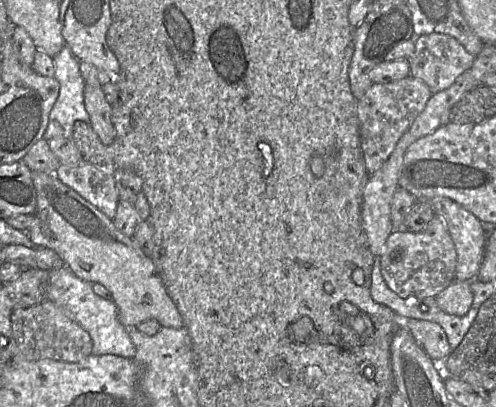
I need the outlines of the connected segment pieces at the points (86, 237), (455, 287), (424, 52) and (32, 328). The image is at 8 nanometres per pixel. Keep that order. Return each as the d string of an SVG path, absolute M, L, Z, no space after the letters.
M31 171L36 190L37 206L34 219L25 231L35 246L54 250L64 261L65 266L77 277L90 283L105 286L112 294L112 301L118 308L119 321L128 329L138 324L155 320L162 327L184 328L183 318L170 298L159 276L152 257L146 256L132 237L125 236L114 225L112 219L85 200L72 188L63 184L54 174Z
M453 280L435 296L439 308L447 314L464 316L473 303L471 281Z
M430 33L418 35L414 44L414 53L407 61L410 76L422 80L432 93L436 93L450 87L460 75L469 70L474 64L475 56L452 36Z
M45 299L33 306L14 308L10 320L13 339L29 360L78 362L92 355L93 341L88 332L52 301Z

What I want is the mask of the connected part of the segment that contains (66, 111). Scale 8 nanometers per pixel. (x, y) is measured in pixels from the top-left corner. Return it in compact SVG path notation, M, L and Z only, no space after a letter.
M68 46L53 58L55 75L60 85L59 95L54 103L48 120L44 140L67 138L71 140L73 125L76 121L89 123L90 118L85 109L85 82L80 73L80 62Z

